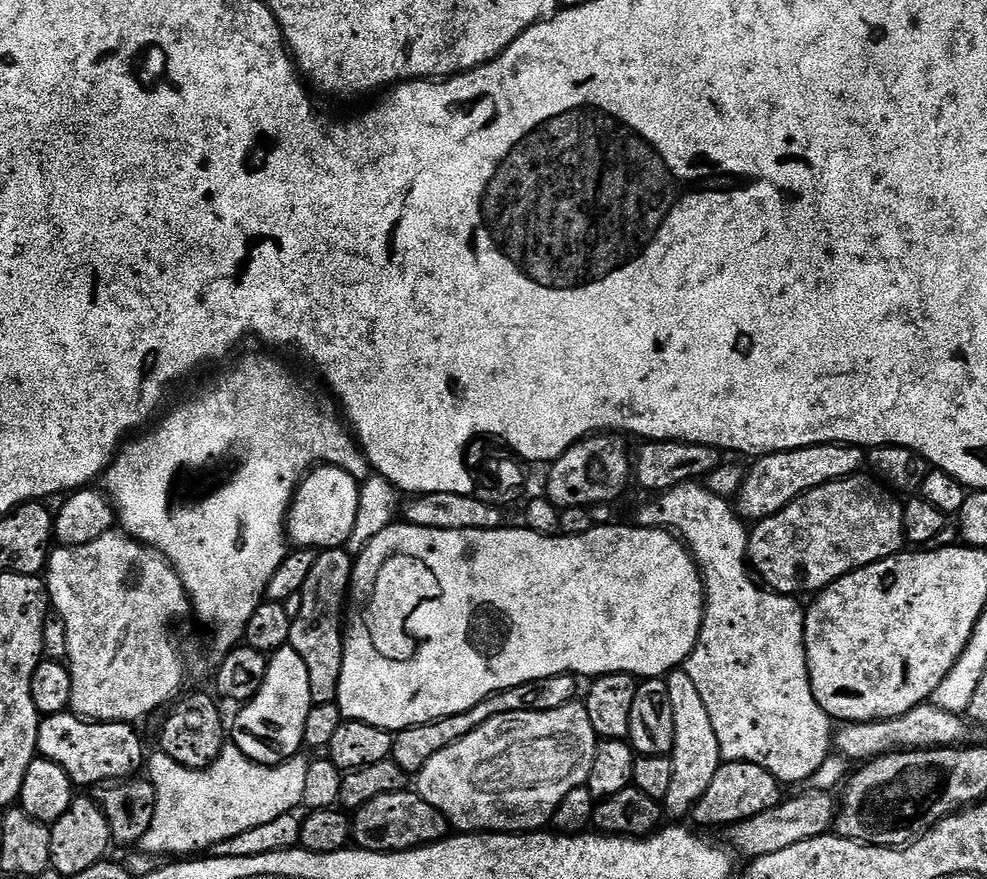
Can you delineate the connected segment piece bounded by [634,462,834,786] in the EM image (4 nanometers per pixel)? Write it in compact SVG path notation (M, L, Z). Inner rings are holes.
M728 462L721 463L706 477L706 483L679 484L649 499L652 501L641 506L634 520L642 528L667 528L669 532L677 533L700 567L706 593L704 621L698 642L688 655L686 671L694 681L698 694L702 694L706 714L710 714L714 734L718 734L721 761L750 762L765 768L781 785L803 785L833 751L834 724L822 706L818 706L810 686L804 649L805 605L800 605L796 596L784 596L761 586L750 571L750 532L729 499L740 491L741 479L741 469Z

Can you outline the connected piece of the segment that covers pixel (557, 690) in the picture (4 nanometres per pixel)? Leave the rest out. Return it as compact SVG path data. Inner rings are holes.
M572 674L538 678L526 682L522 686L514 686L505 692L493 692L491 696L478 702L478 706L474 706L462 714L454 714L441 720L431 720L425 724L403 728L392 737L390 759L398 762L398 766L402 766L402 770L406 770L409 774L418 774L422 770L422 766L426 766L426 762L430 762L430 758L434 758L434 754L438 754L442 750L446 750L446 746L466 738L466 734L470 734L475 728L482 726L487 720L498 714L545 712L546 710L558 710L558 706L573 703L577 699L576 683L578 683L577 677Z

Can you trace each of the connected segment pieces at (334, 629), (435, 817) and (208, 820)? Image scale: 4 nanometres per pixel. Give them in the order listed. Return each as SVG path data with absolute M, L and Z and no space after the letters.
M343 547L326 548L317 555L314 566L310 566L310 574L306 574L304 587L298 593L300 609L295 609L288 639L291 651L302 654L302 662L306 662L313 704L337 703L336 695L344 661L346 597L352 587L354 563L353 553Z
M415 790L382 794L382 798L374 798L374 802L355 809L351 822L355 847L370 852L408 852L412 848L423 848L425 844L437 844L450 832L442 810L430 806Z
M226 746L222 754L208 768L187 768L162 751L153 751L146 760L146 776L156 787L156 809L150 830L140 840L139 851L164 858L188 858L193 854L204 854L216 844L224 843L236 835L244 834L254 827L265 826L274 818L295 813L304 803L302 793L306 790L306 770L309 766L303 755L297 754L283 764L259 764L235 746Z

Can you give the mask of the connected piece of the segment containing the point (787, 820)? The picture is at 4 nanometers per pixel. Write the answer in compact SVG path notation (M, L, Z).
M801 792L801 796L792 796L789 800L788 797L781 799L778 806L762 810L762 814L754 814L754 818L739 820L737 824L731 825L727 829L727 843L737 853L740 851L742 855L748 856L747 858L755 858L774 854L778 850L786 850L786 846L795 846L798 842L825 835L836 823L837 801L827 792Z

